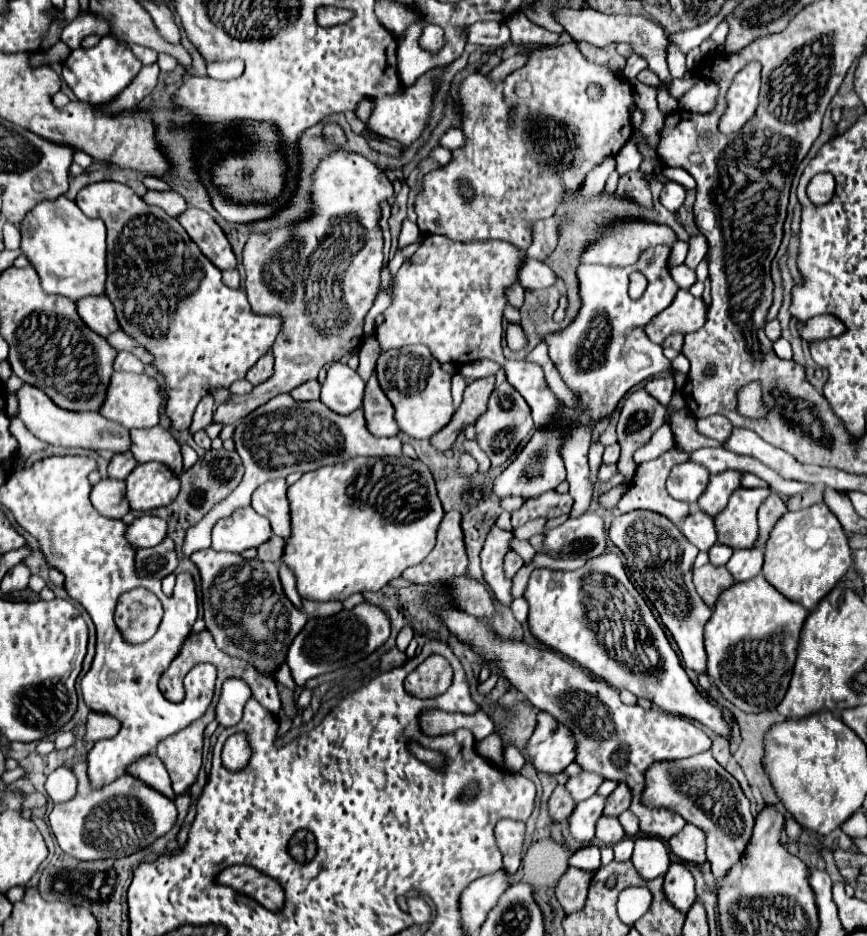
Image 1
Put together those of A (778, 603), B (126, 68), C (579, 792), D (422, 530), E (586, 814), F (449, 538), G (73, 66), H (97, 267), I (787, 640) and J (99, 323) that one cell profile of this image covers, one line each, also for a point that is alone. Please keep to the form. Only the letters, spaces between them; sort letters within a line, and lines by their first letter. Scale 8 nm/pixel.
A I
B G
C
D
E
F
H
J

